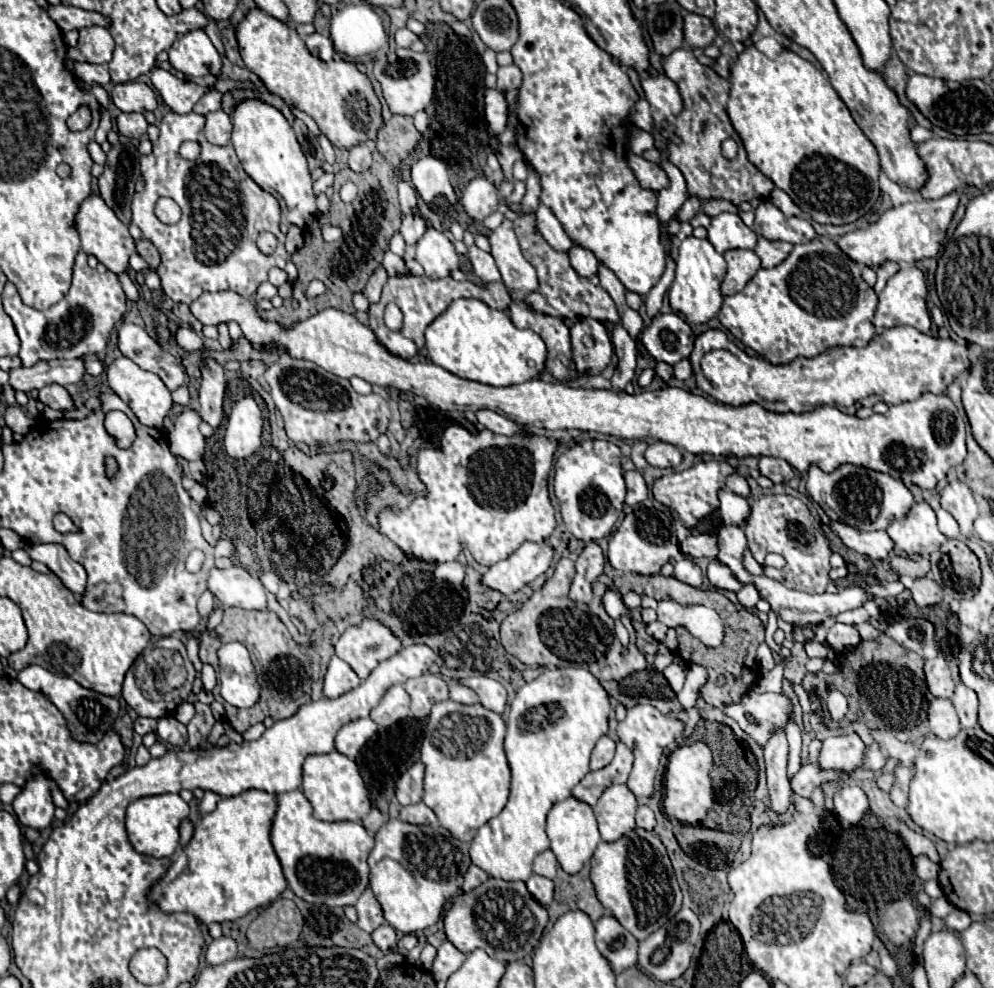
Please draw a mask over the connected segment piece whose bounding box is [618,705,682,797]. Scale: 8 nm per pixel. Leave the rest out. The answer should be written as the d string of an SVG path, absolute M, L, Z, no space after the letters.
M636 705L628 711L626 719L622 723L618 723L618 737L620 741L630 747L630 751L634 753L634 767L632 773L628 777L628 789L636 795L636 797L650 797L654 791L654 777L660 765L660 757L664 753L664 749L668 745L674 743L676 735L682 733L682 723L674 717L666 717L662 715L656 707L652 705Z

